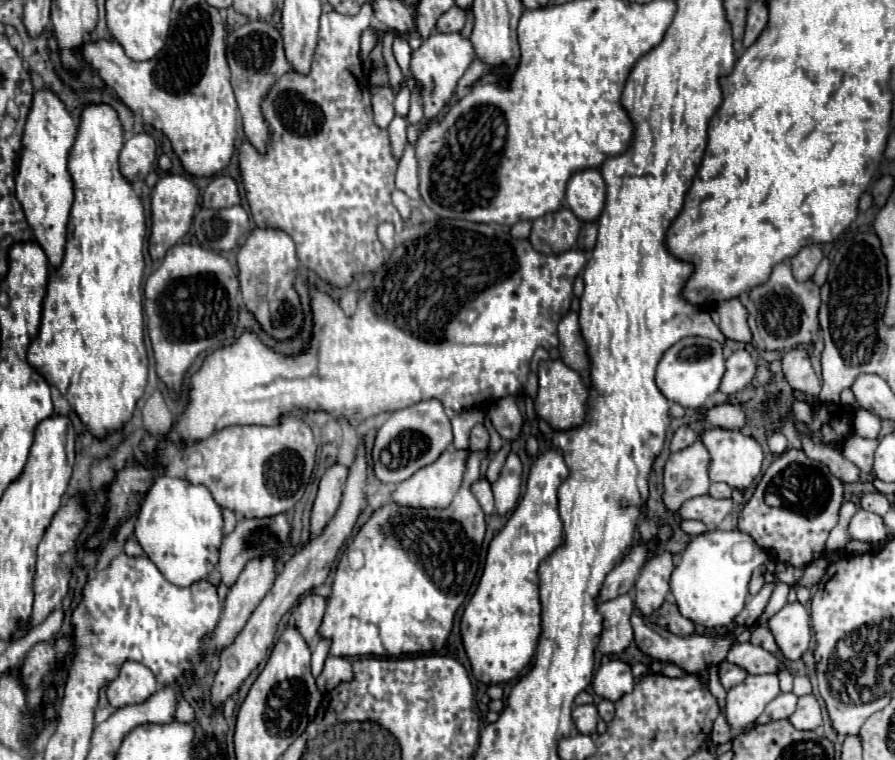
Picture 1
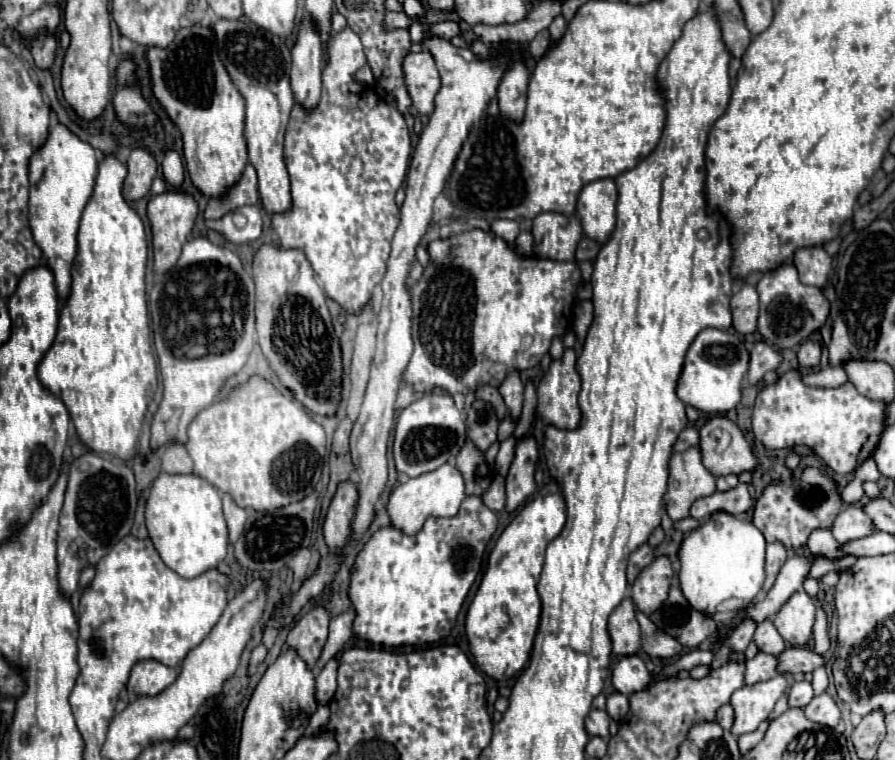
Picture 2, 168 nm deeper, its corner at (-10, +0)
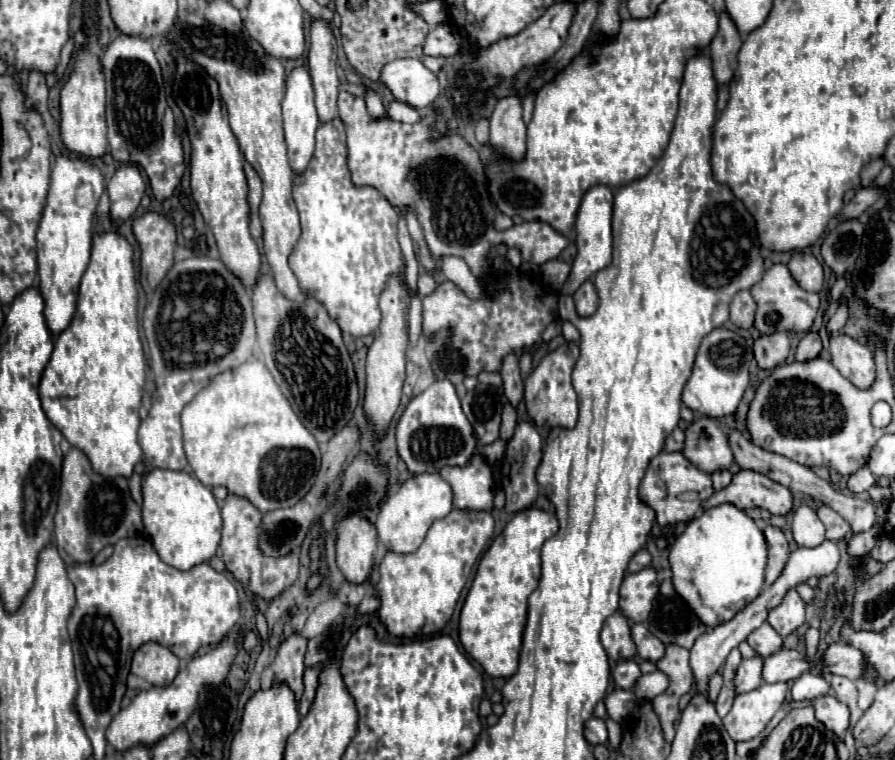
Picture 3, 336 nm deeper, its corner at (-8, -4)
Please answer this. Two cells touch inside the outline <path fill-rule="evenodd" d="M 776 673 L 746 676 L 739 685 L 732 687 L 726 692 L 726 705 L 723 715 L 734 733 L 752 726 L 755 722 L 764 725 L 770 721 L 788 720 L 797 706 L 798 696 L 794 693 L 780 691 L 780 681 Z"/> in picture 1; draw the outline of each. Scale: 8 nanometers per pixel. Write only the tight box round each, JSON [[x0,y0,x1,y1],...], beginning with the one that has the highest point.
[[723,673,780,733],[755,693,798,725]]

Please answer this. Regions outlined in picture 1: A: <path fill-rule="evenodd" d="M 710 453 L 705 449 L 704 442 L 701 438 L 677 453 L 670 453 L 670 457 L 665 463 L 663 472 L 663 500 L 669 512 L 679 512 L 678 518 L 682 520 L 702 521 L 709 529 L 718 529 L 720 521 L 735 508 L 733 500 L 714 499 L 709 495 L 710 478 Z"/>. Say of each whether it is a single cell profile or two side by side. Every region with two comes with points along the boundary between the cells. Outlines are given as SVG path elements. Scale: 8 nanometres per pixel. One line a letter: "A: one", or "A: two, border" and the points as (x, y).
A: two, border (708, 494), (694, 496), (686, 500), (679, 507), (679, 511)

